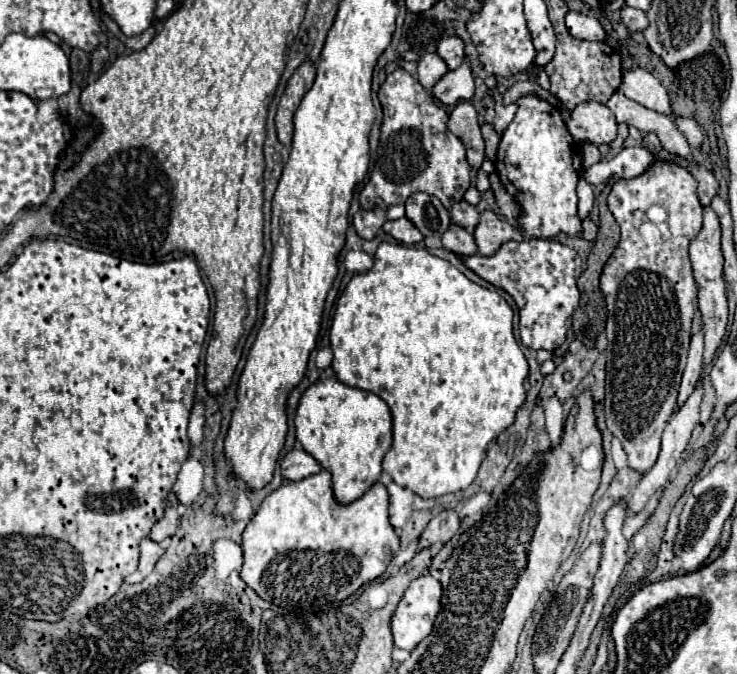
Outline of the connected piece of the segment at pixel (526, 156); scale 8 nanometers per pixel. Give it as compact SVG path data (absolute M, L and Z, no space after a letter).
M525 95L517 101L519 111L499 141L495 171L519 205L517 223L529 237L555 237L559 233L581 233L575 187L583 170L581 147L573 141L561 111L551 103Z

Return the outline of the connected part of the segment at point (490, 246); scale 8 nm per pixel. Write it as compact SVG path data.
M493 211L481 213L481 221L475 227L475 241L479 247L479 255L495 253L507 241L521 241L523 233L509 225L507 221L499 219Z

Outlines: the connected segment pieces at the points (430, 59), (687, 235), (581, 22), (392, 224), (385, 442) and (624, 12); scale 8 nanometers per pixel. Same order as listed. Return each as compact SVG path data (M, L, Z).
M427 53L419 61L419 83L423 85L423 89L429 91L447 71L449 71L447 65L443 63L443 59L437 53Z
M655 159L649 169L639 175L639 177L633 177L633 179L619 179L609 195L607 195L607 205L609 205L609 211L613 213L613 217L617 219L619 227L621 227L621 241L615 249L615 253L609 257L607 265L603 267L603 273L601 273L601 291L607 299L607 351L605 351L605 357L607 357L607 377L605 377L605 423L609 427L609 431L621 441L623 449L627 451L627 465L639 473L647 473L657 457L659 457L659 445L661 445L661 433L677 405L677 389L679 389L679 381L681 381L681 373L685 369L685 361L687 361L687 349L689 349L689 339L691 339L691 319L693 319L693 313L695 313L695 307L693 307L693 301L697 299L697 283L693 279L693 269L691 269L691 261L689 261L689 243L691 239L695 239L699 235L699 229L701 229L701 223L703 223L703 207L699 203L699 197L697 197L697 181L695 177L681 165L677 163L671 163L671 161L659 161Z
M569 11L565 15L565 25L567 25L567 31L575 39L587 39L587 41L603 41L605 39L605 31L603 31L601 23L595 17L583 15L579 11Z
M407 217L397 219L397 221L387 221L383 225L383 231L393 235L401 243L407 243L407 245L415 245L415 243L423 241L423 235L419 233L419 229L415 229L415 225L411 225L411 221Z
M335 377L311 385L295 415L297 441L333 477L333 493L341 505L357 501L381 477L381 461L391 447L391 411L371 391L349 387Z
M627 5L621 9L621 21L623 21L623 25L625 25L631 33L641 33L641 31L645 31L647 25L649 25L647 15L645 15L643 11L633 9L633 7L627 7Z

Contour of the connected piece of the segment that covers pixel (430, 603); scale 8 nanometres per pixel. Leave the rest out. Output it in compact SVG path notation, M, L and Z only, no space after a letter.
M423 575L411 581L395 615L391 617L391 631L395 647L413 651L431 631L441 609L443 589L437 579Z

